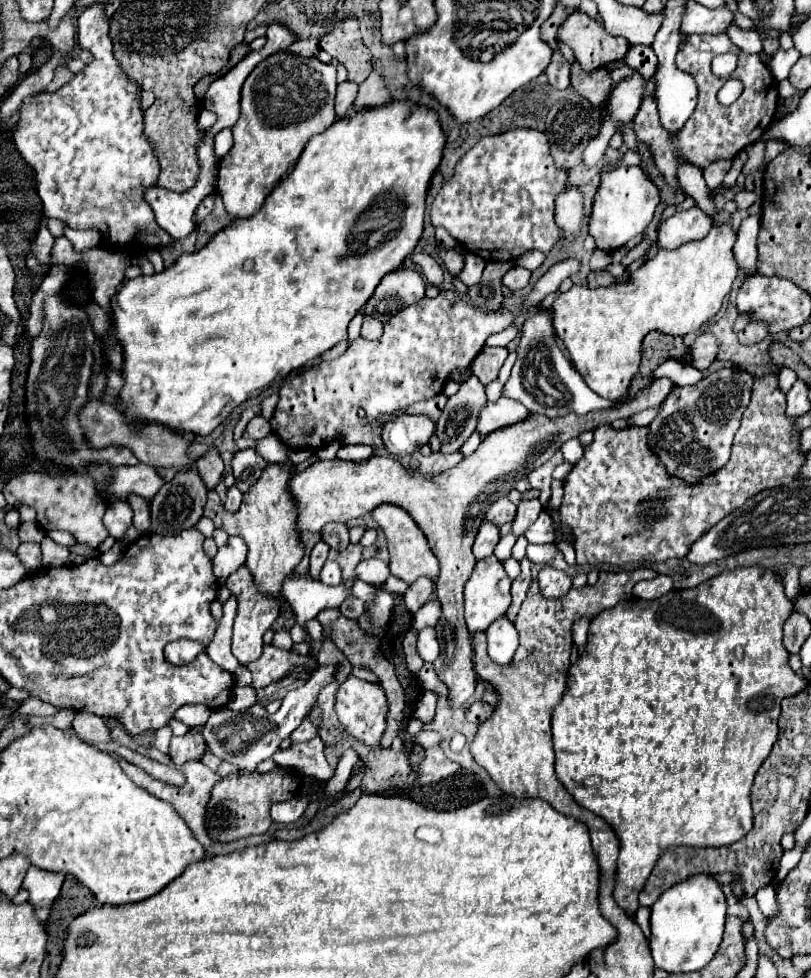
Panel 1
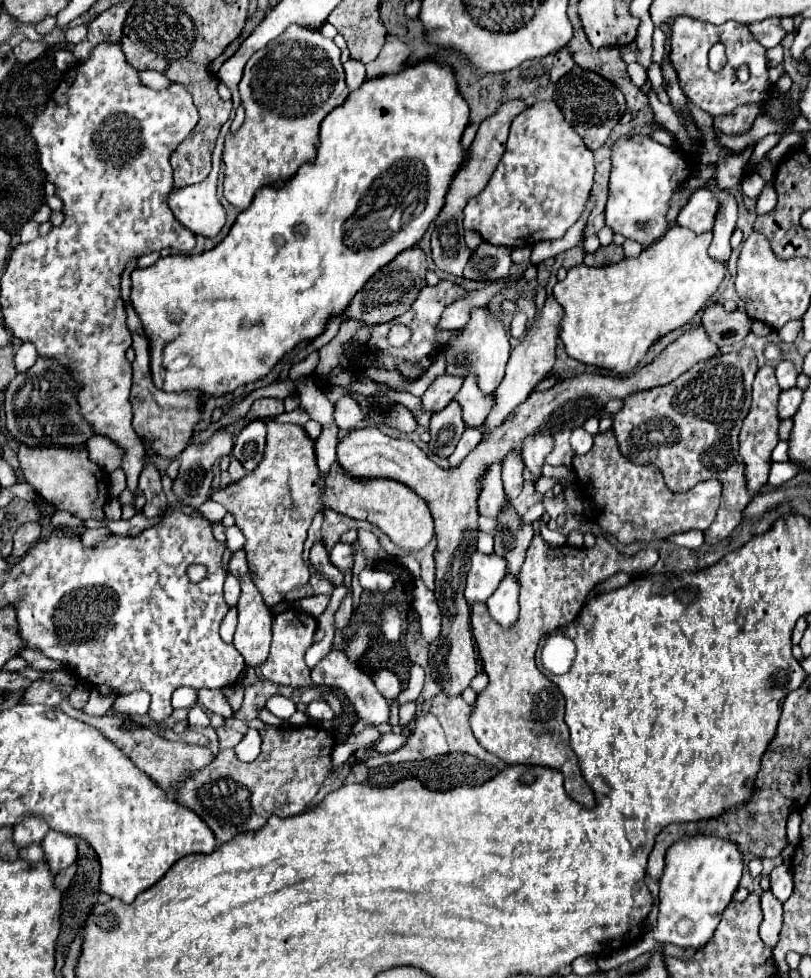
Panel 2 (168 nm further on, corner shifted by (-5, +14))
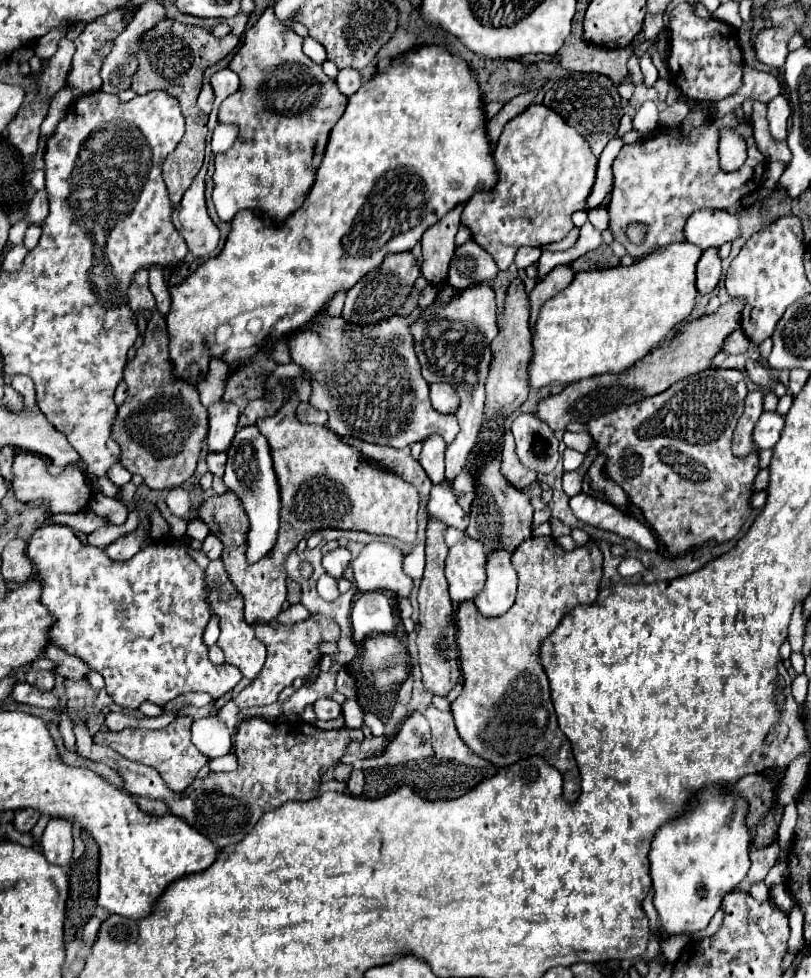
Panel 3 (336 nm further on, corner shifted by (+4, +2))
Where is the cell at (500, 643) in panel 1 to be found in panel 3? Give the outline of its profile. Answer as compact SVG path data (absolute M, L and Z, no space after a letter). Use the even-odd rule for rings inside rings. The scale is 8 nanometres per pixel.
M496 547L488 553L486 583L476 595L476 607L484 617L500 617L514 605L518 573L512 567L512 551Z

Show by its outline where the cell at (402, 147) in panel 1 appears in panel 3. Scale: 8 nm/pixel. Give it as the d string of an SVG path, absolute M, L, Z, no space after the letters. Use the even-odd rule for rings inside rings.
M424 45L424 47L410 49L410 51L394 57L386 69L378 71L370 81L366 81L350 97L344 115L338 119L338 123L330 131L326 155L324 155L324 161L318 169L316 183L310 189L302 207L296 209L284 223L274 223L274 221L264 219L252 211L240 211L234 217L234 221L230 223L230 231L228 231L222 253L218 257L202 263L186 281L182 281L178 287L174 287L170 291L172 307L170 307L170 313L166 317L166 323L168 323L168 333L170 333L170 355L172 355L172 363L174 363L176 373L180 377L184 377L186 381L190 381L192 385L196 385L200 379L204 379L204 373L208 371L208 361L212 357L218 357L232 367L238 367L242 363L250 363L268 339L282 339L284 335L292 333L292 331L300 329L302 325L306 325L308 321L312 321L312 317L316 313L320 313L320 309L324 309L324 305L338 291L348 291L368 271L376 269L382 263L384 255L410 251L420 241L422 233L428 227L432 227L434 223L438 223L460 201L468 201L474 193L488 191L496 185L498 169L496 169L496 161L492 157L492 147L494 145L490 143L490 139L486 135L484 101L480 101L480 87L476 85L476 73L472 73L472 69L468 69L468 61L448 53L446 47L438 47L438 45Z

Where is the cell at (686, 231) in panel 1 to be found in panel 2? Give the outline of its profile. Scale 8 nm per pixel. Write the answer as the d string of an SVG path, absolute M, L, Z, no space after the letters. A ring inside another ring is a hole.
M699 189L679 211L677 225L691 229L695 233L705 233L713 229L715 213L717 213L717 197L707 189Z

